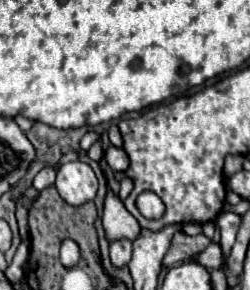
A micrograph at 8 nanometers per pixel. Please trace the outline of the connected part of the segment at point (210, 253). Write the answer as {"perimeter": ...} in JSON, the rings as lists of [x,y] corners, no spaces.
{"perimeter":[[[212,244],[198,254],[198,260],[200,260],[200,264],[204,264],[204,266],[212,266],[212,268],[220,268],[220,266],[222,266],[220,258],[216,256],[216,246],[212,246]]]}

